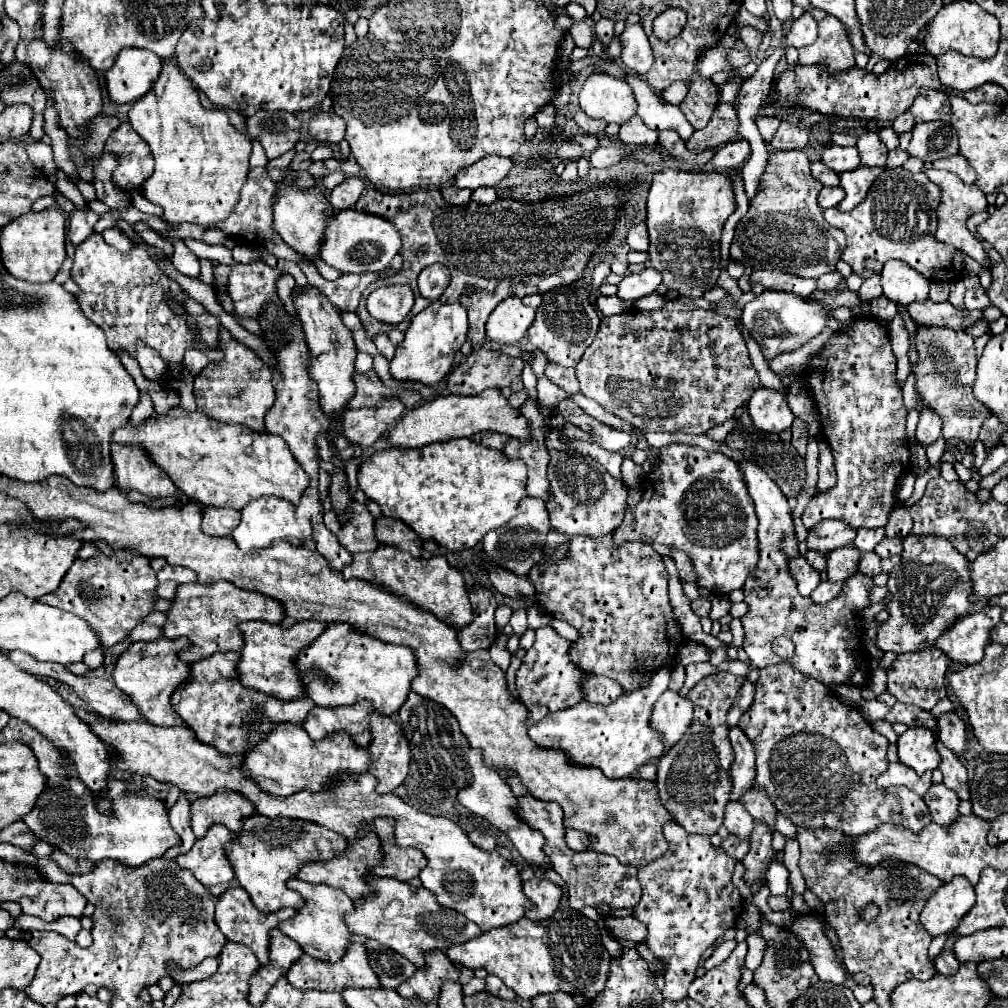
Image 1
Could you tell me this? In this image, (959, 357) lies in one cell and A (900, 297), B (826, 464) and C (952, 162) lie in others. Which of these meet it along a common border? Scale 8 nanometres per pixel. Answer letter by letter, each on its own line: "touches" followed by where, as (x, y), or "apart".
A: apart
B: apart
C: apart

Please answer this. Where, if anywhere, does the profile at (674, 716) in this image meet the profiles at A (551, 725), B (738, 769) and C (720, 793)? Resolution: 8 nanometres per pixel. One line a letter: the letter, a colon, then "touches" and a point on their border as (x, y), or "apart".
A: touches (654, 726)
B: apart
C: touches (687, 725)

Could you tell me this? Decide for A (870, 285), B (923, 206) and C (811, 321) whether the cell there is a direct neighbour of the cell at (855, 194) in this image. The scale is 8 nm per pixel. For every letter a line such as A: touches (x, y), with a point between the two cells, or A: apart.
A: apart
B: touches (863, 197)
C: apart

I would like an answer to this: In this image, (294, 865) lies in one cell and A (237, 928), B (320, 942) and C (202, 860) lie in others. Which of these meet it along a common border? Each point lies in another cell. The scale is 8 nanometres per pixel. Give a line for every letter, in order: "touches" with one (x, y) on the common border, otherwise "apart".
A: touches (251, 900)
B: touches (296, 891)
C: touches (228, 856)

